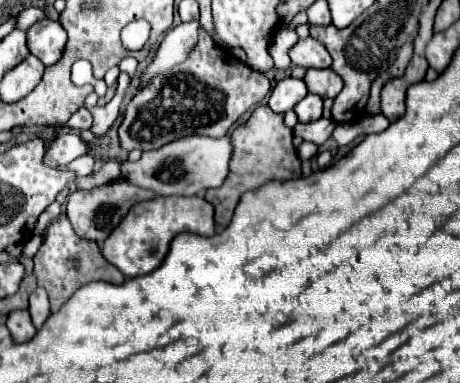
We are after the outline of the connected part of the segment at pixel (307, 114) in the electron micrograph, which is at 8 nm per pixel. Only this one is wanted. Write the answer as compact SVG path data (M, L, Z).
M309 93L305 99L301 99L295 105L295 113L297 113L301 123L311 123L311 121L319 119L323 113L323 99L319 95Z

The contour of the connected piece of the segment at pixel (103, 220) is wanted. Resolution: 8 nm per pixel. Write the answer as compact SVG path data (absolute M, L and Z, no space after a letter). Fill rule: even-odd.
M115 181L109 183L105 187L97 187L93 191L75 191L69 195L67 201L67 217L73 225L73 231L83 237L83 239L91 239L91 241L105 241L109 237L109 233L117 227L117 223L127 215L129 207L137 201L143 199L153 199L155 193L153 191L145 191L139 189L131 183L125 181Z

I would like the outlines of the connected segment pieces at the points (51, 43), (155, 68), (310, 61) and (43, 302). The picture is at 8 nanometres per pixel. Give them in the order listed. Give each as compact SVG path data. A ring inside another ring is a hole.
M43 19L27 31L27 43L29 51L49 67L61 59L67 43L67 31L61 27L61 23Z
M189 21L189 23L181 23L181 25L173 27L165 35L165 39L159 43L153 61L141 73L135 93L139 93L143 87L147 87L149 81L153 81L157 75L165 73L169 67L185 61L187 55L197 45L197 31L199 31L197 21Z
M307 37L307 39L299 39L291 51L291 63L297 65L297 67L317 67L317 69L325 69L325 67L331 67L331 55L327 51L327 47L313 39L313 37Z
M37 287L31 297L29 297L29 313L31 313L31 319L33 319L33 325L37 329L41 329L41 325L47 321L49 317L49 299L47 299L47 293L43 287Z

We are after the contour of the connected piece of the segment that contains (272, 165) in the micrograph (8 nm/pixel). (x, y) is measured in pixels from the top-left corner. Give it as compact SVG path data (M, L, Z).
M259 105L253 111L253 115L231 133L233 159L229 163L229 175L221 187L209 189L205 193L205 199L215 207L215 223L219 227L229 225L229 221L233 217L233 209L245 191L257 189L267 179L283 181L283 179L291 179L291 177L301 177L301 159L299 159L291 139L293 139L293 131L289 127L285 127L283 115L273 113L267 105Z

